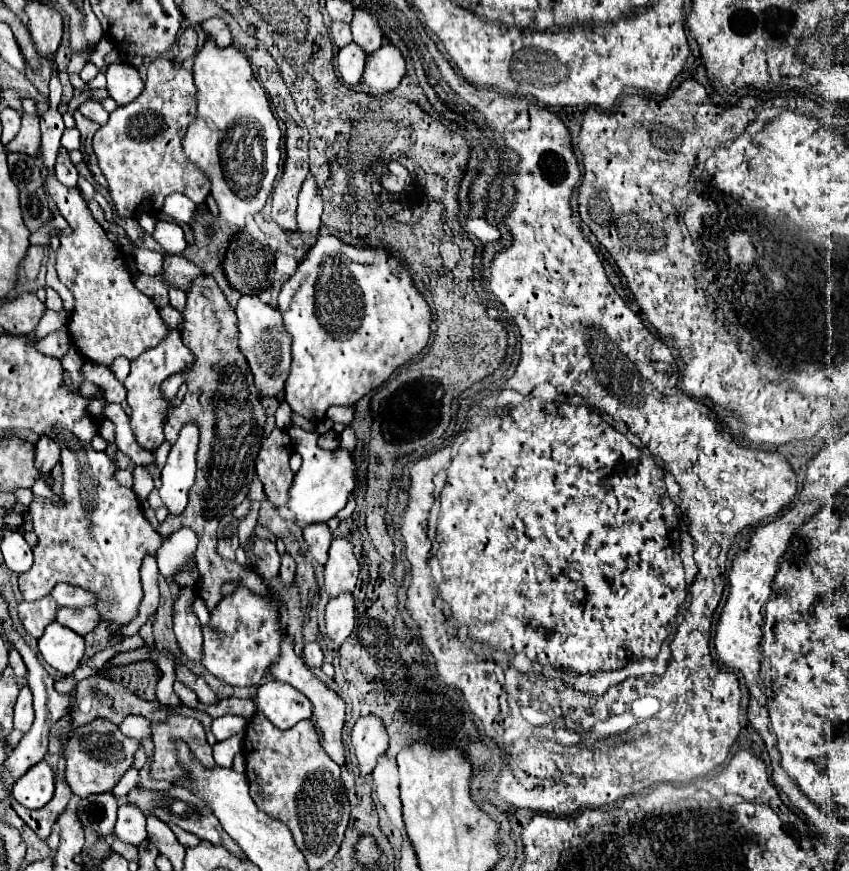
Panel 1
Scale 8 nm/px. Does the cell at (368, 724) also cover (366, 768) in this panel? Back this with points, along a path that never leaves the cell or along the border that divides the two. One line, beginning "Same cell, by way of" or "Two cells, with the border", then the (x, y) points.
Same cell, by way of (367, 745)

